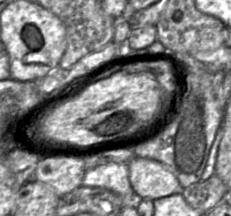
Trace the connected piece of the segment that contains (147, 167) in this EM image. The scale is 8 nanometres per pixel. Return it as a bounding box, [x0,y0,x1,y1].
[129,157,182,200]

